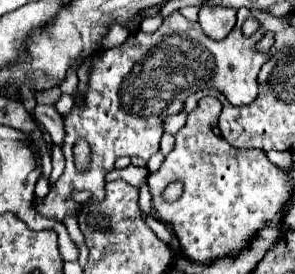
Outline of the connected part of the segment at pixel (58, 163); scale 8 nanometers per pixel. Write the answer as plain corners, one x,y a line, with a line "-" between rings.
55,145
55,147
53,147
53,173
51,173
51,179
49,179
51,185
57,183
57,179
59,179
61,173
63,173
63,169
65,169
65,157
63,157
63,151

